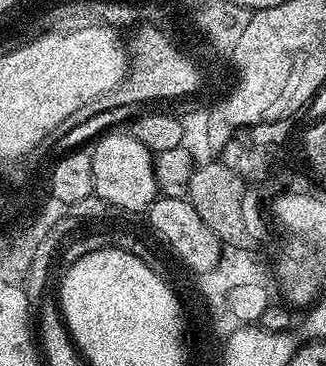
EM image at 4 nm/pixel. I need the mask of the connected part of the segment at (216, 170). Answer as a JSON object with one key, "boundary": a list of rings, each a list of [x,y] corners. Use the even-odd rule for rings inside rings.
{"boundary":[[[200,162],[191,175],[186,198],[191,200],[193,209],[197,209],[197,217],[209,225],[220,244],[254,251],[262,248],[262,243],[267,239],[267,219],[263,216],[258,193],[251,190],[255,190],[252,184],[229,169],[226,163]]]}

